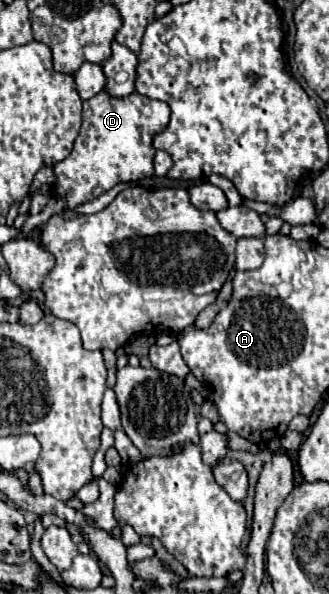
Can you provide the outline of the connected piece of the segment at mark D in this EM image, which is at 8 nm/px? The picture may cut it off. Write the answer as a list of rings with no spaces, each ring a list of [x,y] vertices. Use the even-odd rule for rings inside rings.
[[[102,90],[100,94],[84,102],[82,116],[82,130],[74,142],[70,156],[54,166],[54,174],[58,174],[54,196],[58,186],[58,196],[68,202],[68,208],[76,208],[78,204],[98,198],[120,182],[154,176],[152,160],[156,150],[152,146],[152,138],[168,124],[170,108],[166,102],[146,98],[138,92],[132,92],[128,98],[112,98]]]

